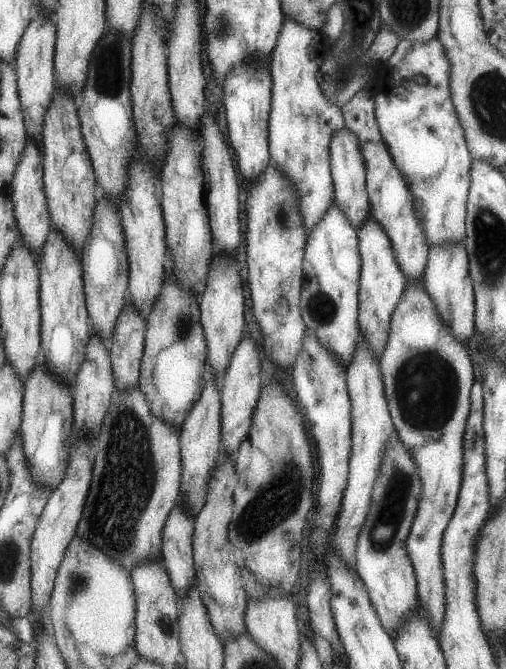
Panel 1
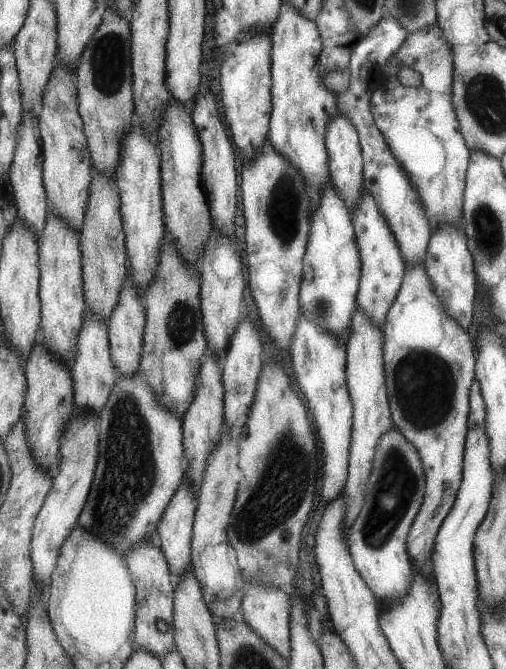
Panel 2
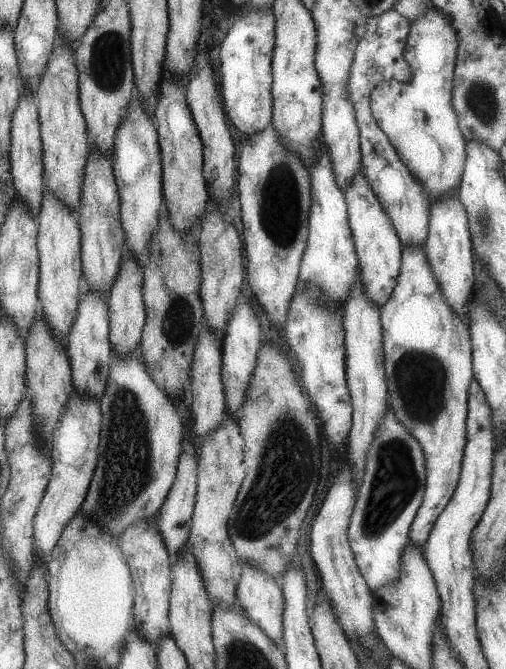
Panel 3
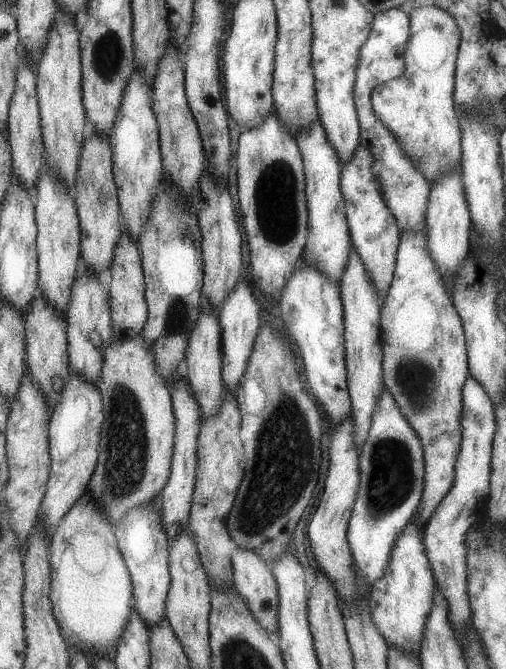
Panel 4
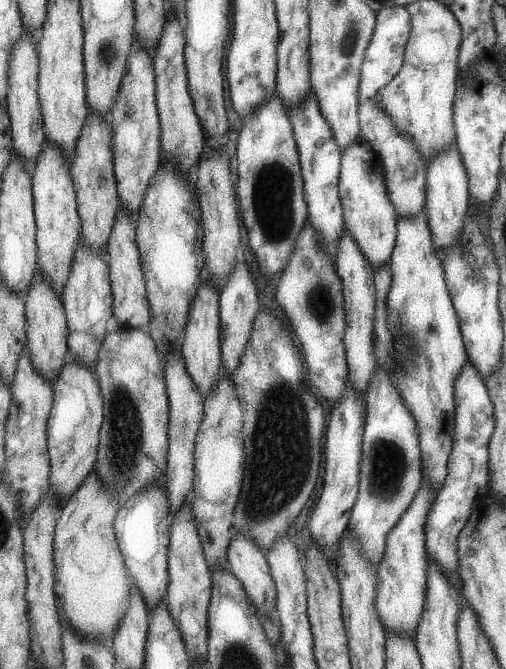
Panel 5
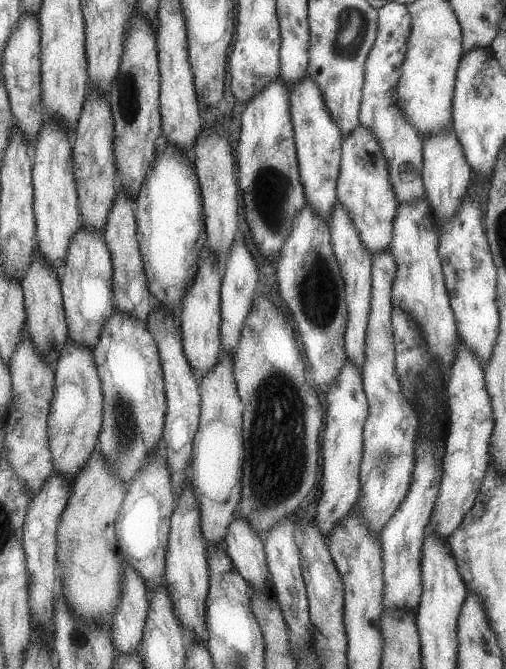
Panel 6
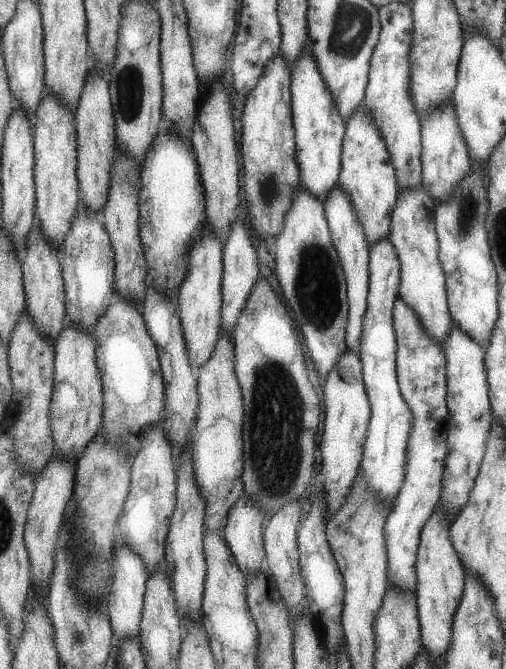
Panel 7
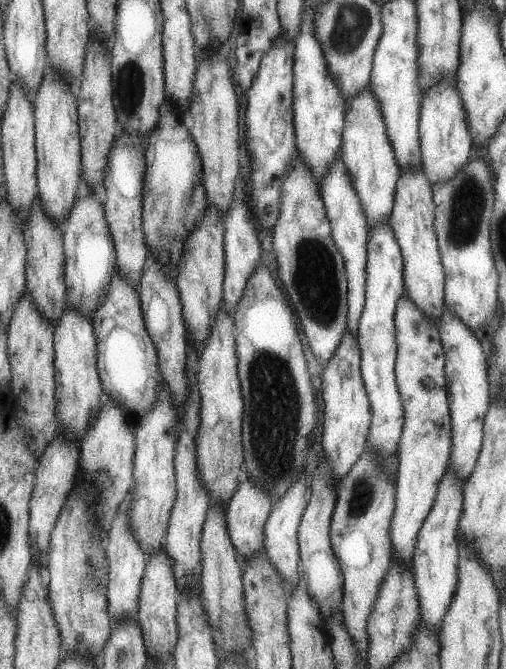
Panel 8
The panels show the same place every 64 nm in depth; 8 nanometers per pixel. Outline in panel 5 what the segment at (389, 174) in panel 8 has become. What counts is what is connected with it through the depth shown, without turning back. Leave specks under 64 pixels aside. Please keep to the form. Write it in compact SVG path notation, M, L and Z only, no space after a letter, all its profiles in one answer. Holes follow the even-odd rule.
M357 137L357 140L353 140L353 144L345 146L340 151L338 194L343 212L343 223L349 236L357 242L365 260L375 270L375 268L381 268L381 264L389 264L389 256L395 246L397 212L385 192L385 181L381 174L381 160L370 149L369 144Z

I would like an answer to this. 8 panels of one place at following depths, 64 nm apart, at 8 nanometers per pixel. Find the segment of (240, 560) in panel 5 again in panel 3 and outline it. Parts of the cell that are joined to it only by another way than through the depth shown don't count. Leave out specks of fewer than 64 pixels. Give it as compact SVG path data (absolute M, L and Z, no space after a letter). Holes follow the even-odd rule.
M239 563L239 580L237 580L236 600L241 606L241 610L247 614L247 618L281 650L283 650L283 642L281 642L281 612L283 612L283 594L281 588L271 580L271 576L267 576L265 572L261 572L257 566L253 564Z

